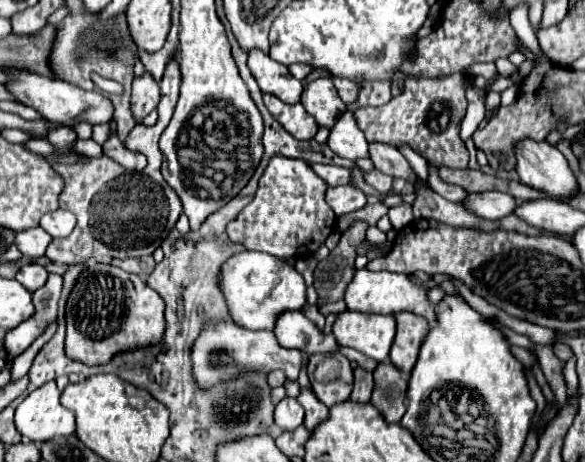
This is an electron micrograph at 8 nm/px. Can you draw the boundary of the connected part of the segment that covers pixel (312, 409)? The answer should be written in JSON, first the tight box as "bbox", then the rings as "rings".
{"bbox":[298,388,328,430],"rings":[[[300,388],[298,394],[298,402],[304,406],[306,410],[306,418],[304,424],[308,430],[312,430],[318,422],[322,422],[328,416],[328,406],[322,406],[322,402],[318,402],[318,398],[314,396],[314,392],[310,388]]]}

